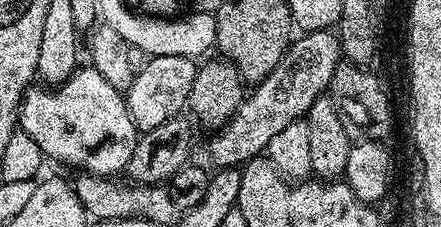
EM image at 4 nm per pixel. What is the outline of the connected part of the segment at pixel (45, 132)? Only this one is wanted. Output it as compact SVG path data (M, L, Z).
M81 66L65 81L53 86L53 96L20 97L20 131L34 140L45 158L62 160L65 166L71 166L74 160L81 160L97 140L101 140L101 124L93 124L93 116L97 116L97 108L93 108L97 84L101 84L101 80L97 80L96 68Z

